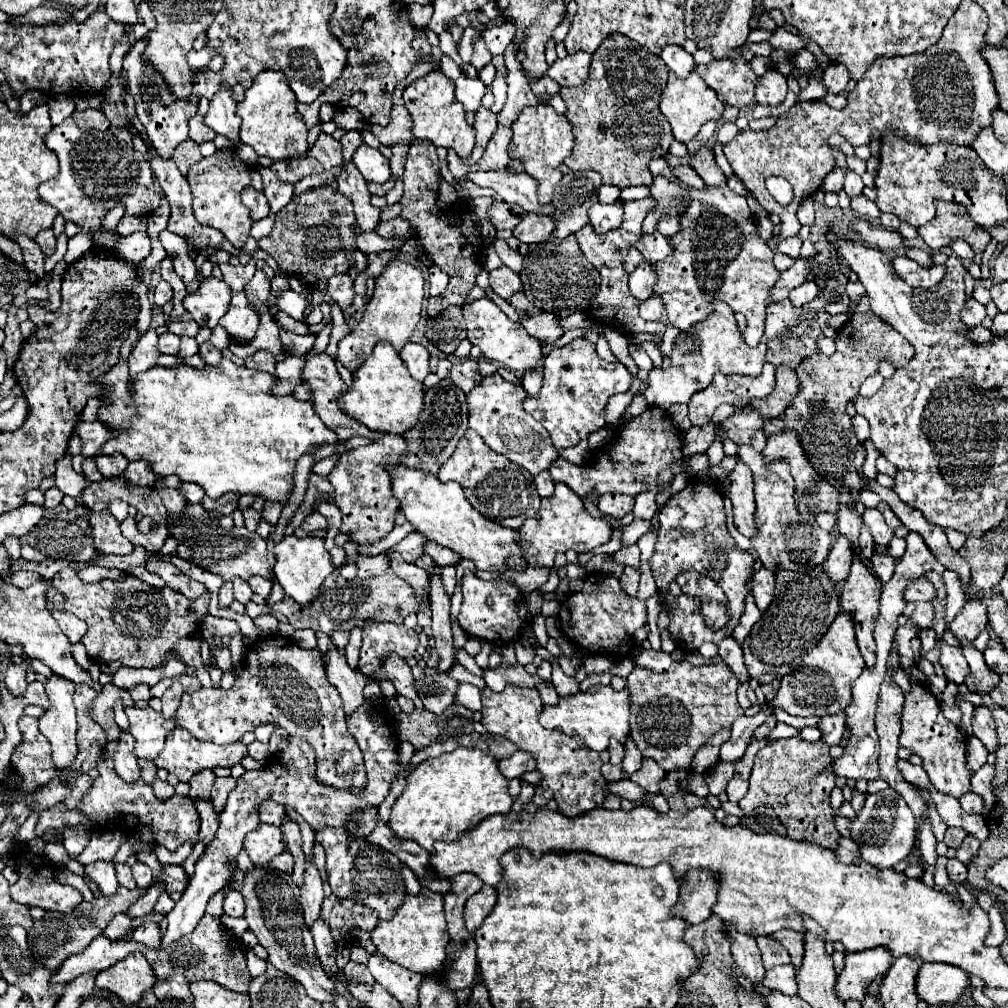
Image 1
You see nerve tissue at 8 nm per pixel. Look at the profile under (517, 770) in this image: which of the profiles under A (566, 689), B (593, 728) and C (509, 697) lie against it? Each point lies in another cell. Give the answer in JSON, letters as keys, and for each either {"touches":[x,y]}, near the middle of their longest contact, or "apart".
{"A":"apart","B":"apart","C":{"touches":[531,756]}}

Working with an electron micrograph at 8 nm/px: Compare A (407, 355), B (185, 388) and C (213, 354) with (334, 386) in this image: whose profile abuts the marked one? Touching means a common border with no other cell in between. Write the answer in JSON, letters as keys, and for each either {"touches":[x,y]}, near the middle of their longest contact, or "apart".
{"A":"apart","B":{"touches":[323,421]},"C":"apart"}

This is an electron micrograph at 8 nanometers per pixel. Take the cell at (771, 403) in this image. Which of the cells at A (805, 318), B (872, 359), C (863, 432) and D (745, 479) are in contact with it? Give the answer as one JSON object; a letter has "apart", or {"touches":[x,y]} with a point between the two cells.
{"A":{"touches":[786,365]},"B":{"touches":[793,398]},"C":"apart","D":"apart"}

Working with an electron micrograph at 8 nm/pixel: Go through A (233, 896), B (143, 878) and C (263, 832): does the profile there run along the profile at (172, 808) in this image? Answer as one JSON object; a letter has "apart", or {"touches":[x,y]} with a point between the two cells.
{"A":"apart","B":"apart","C":"apart"}

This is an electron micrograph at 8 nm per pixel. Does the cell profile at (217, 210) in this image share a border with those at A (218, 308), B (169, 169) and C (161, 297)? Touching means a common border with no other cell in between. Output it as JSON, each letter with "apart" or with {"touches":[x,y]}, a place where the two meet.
{"A":"apart","B":{"touches":[195,214]},"C":"apart"}

